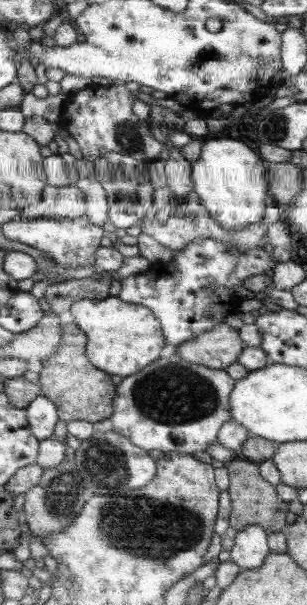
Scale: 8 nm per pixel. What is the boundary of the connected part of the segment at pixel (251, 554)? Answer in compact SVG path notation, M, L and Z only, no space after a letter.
M249 525L235 533L234 544L229 550L231 561L240 570L256 570L272 553L268 546L268 535L264 528Z

